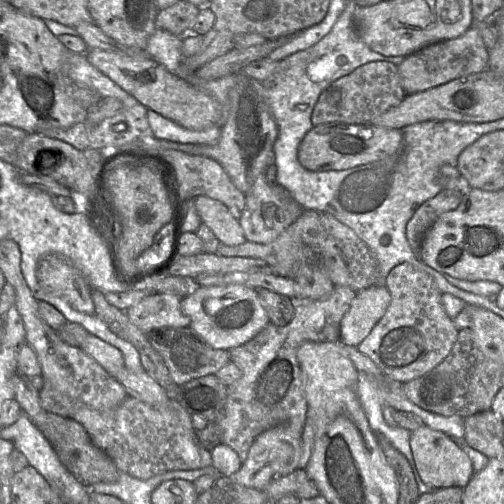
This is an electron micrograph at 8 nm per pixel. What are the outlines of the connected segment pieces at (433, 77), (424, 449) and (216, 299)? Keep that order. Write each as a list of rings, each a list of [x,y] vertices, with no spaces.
[[[473,24],[460,37],[431,44],[404,57],[398,65],[400,84],[408,95],[482,72],[488,68],[489,51],[482,40],[478,27]]]
[[[423,425],[411,432],[410,447],[421,480],[433,488],[464,489],[474,475],[468,455],[445,433]]]
[[[240,284],[196,285],[190,294],[182,298],[180,307],[190,319],[189,327],[216,349],[229,351],[243,345],[270,323],[257,290]]]

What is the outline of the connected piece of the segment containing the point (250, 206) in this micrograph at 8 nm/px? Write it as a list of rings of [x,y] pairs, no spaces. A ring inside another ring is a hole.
[[[265,174],[259,175],[245,193],[245,205],[239,219],[248,241],[266,244],[274,241],[304,212],[304,208],[293,197],[279,196],[268,185]]]

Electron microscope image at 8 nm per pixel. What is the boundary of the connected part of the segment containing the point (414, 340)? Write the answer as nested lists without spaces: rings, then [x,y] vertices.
[[[410,263],[395,266],[385,280],[385,287],[391,295],[390,304],[370,334],[358,345],[358,351],[369,357],[387,377],[405,384],[424,376],[439,365],[450,354],[459,330],[443,308],[443,293],[435,281]]]

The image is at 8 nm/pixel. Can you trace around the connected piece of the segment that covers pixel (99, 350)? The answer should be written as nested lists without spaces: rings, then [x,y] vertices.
[[[88,333],[80,348],[95,359],[112,377],[116,377],[116,373],[125,367],[122,352],[91,333]]]

